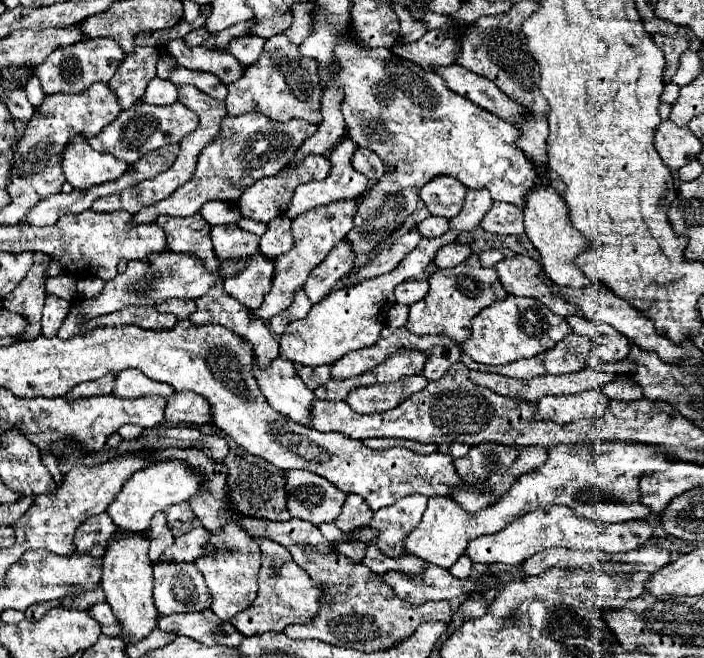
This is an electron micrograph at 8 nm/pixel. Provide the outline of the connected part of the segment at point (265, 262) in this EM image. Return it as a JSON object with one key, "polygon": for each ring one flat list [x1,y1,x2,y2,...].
{"polygon":[[258,252,246,262,240,274,224,280,226,292,244,306,256,310,262,306,262,300,270,290,272,272,274,272,274,262]]}

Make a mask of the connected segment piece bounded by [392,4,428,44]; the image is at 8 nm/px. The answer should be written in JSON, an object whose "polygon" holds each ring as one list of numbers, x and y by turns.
{"polygon":[[392,4,393,10,400,20,400,42,416,42,420,40,424,34,426,34,426,26,424,22,418,24,417,20,411,17,411,14,407,8,404,8,401,4]]}

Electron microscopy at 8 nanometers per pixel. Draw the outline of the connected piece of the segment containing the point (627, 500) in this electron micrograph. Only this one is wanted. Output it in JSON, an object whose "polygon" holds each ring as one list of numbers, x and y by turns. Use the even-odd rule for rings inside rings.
{"polygon":[[578,444,552,446,548,448,548,462,544,462,540,470,532,470,532,474,520,476,516,484,512,484,508,494,500,498,500,502,494,502,492,506,476,514,468,514,464,508,460,508,458,502,450,498,442,498,442,496,430,498,422,522,408,534,408,538,404,540,404,548,408,554,416,554,418,558,430,564,436,564,440,568,452,568,454,562,464,554,466,544,472,538,484,534,496,534,516,518,536,508,544,508,548,504,572,506,576,514,594,522,642,520,650,514,650,510,640,502,642,498,640,478,650,474,652,462,662,462,662,460,668,458,652,450,632,448,622,444,614,444,614,446,596,444,592,446,592,450,584,450,584,446],[608,512,610,512,610,520,604,520]]}

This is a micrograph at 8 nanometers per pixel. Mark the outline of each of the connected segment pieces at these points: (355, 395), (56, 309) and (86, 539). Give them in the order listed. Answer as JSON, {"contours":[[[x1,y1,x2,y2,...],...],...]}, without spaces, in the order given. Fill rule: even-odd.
{"contours":[[[408,376,392,384,374,384,366,388,356,388,348,394,346,402,352,410,360,414,376,414,396,408,402,400,410,398,428,384,424,376]],[[46,296,46,304,42,310,42,334,46,338,52,338,58,333,66,314,68,314,70,302,58,298,58,296]],[[106,512,98,516,90,516,84,524,80,524,76,532,76,548,80,554,102,556,106,554,106,546,110,538,116,536,116,532,120,530]]]}

